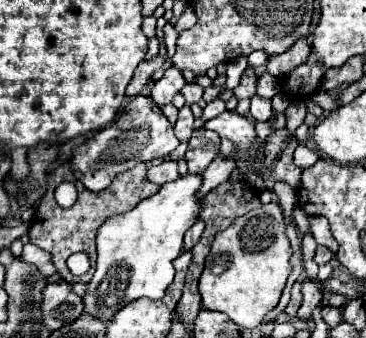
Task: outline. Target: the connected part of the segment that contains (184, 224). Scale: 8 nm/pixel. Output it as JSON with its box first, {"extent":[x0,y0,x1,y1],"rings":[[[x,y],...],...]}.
{"extent":[83,174,201,322],"rings":[[[199,174],[181,176],[145,200],[133,210],[107,218],[97,230],[97,270],[87,284],[83,296],[85,314],[93,314],[101,322],[109,322],[125,304],[151,298],[159,300],[173,282],[173,260],[183,250],[183,234],[199,214],[199,200],[193,198],[201,186]]]}

